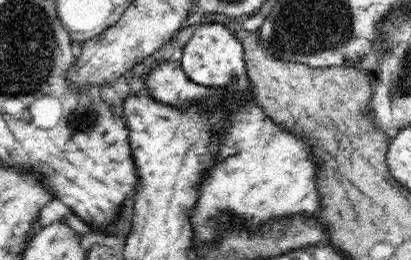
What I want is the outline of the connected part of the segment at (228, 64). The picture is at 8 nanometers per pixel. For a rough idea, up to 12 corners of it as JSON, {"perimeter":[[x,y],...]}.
{"perimeter":[[222,23],[198,26],[182,69],[222,88],[246,77],[244,46]]}

